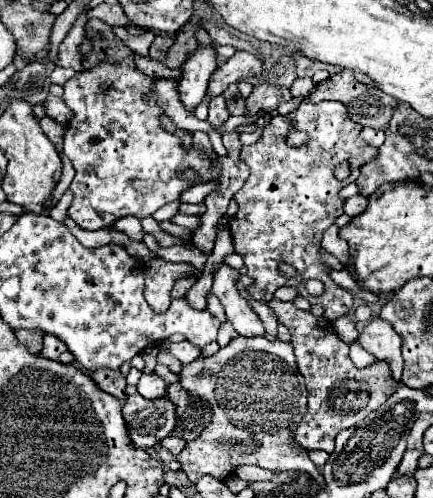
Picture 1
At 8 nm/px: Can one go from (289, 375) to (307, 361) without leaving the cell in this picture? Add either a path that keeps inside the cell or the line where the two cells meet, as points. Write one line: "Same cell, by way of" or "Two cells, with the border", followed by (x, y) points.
Two cells, with the border (290, 342), (294, 348), (298, 371), (304, 376), (304, 383), (308, 390), (307, 411), (294, 435), (298, 443), (309, 452)

